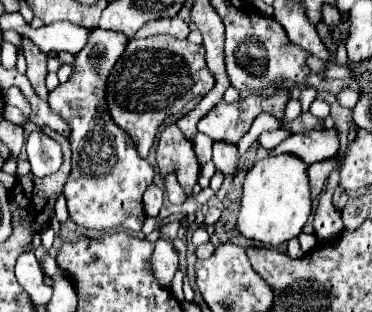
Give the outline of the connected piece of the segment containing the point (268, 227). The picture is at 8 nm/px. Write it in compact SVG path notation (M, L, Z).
M277 154L259 160L245 176L237 228L249 240L279 246L295 238L313 210L307 164L295 154Z

